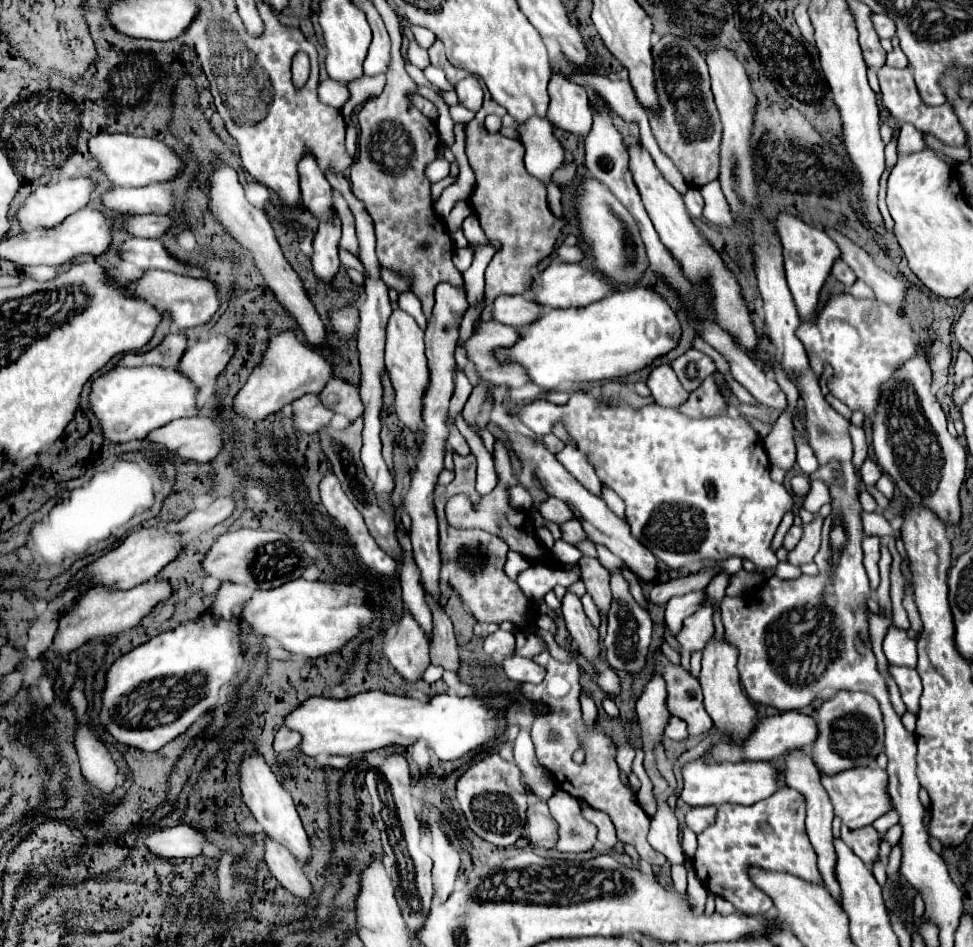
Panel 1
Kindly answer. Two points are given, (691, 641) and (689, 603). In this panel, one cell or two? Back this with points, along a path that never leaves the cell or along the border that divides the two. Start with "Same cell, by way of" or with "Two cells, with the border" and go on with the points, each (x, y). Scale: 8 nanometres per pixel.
Two cells, with the border (674, 636), (680, 631), (683, 621), (689, 615), (703, 608), (707, 600)

